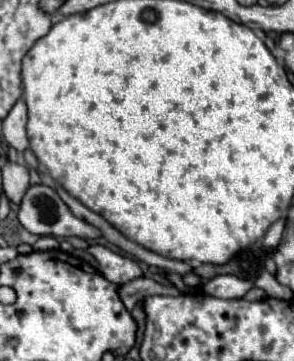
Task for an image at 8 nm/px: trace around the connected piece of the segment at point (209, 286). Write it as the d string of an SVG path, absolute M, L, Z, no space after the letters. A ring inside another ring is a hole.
M218 275L214 279L208 279L202 285L202 291L206 295L212 297L220 297L220 299L240 299L246 295L246 291L252 287L250 281L238 279L234 275Z

